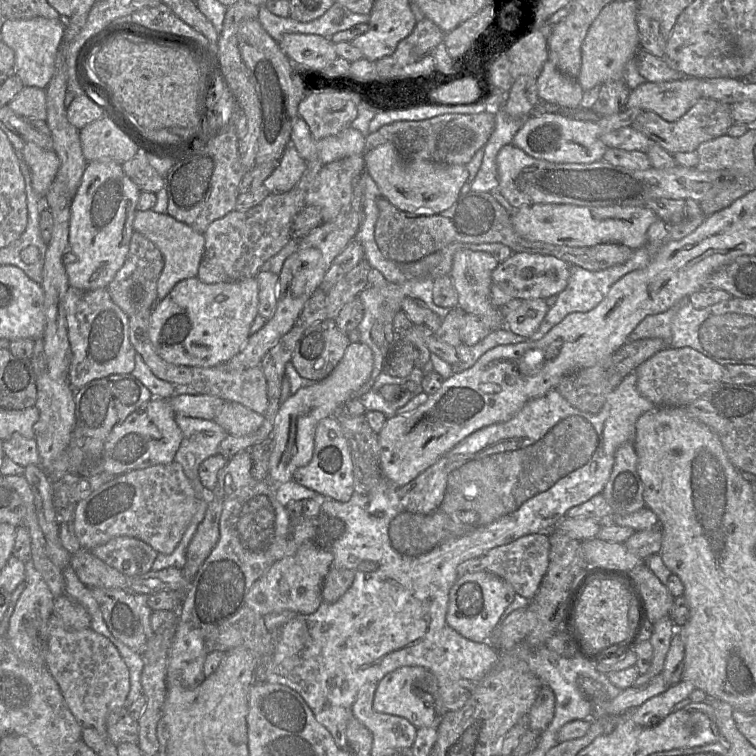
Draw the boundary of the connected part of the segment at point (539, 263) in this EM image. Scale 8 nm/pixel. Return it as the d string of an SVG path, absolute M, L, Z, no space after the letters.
M514 252L492 272L492 282L518 299L546 299L562 292L570 276L570 264L552 255Z

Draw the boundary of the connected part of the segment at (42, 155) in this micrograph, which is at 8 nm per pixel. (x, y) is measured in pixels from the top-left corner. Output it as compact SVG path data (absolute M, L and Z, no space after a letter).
M26 142L22 156L30 169L34 191L45 197L60 169L57 153L43 149L33 142Z

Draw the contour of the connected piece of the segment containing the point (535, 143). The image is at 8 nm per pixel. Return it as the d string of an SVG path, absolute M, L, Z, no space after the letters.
M626 108L624 111L601 117L597 121L576 120L564 113L545 113L530 116L515 134L512 144L536 159L553 163L592 163L603 159L608 147L601 141L601 135L623 127L631 126L643 110Z

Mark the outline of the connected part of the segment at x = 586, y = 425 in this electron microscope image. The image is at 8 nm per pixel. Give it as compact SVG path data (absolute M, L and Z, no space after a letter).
M635 371L630 372L623 378L622 382L608 395L604 406L596 414L586 413L575 408L557 389L551 389L545 395L527 402L510 420L486 426L472 433L406 485L399 486L382 477L368 494L361 495L353 492L351 499L347 502L326 498L320 505L321 512L338 518L345 524L344 533L329 548L334 556L332 568L350 569L354 571L355 578L351 587L337 602L326 603L322 601L319 608L312 614L298 614L292 610L285 610L263 616L264 623L270 633L275 629L281 628L280 639L275 647L267 682L281 684L296 691L310 707L316 720L331 733L337 746L347 750L347 725L352 716L352 705L364 684L369 682L378 683L388 673L404 666L422 666L430 670L436 676L441 692L445 692L447 688L460 679L467 679L473 682L482 680L498 664L500 659L497 643L504 621L513 611L528 607L530 600L518 593L515 594L513 602L506 608L495 626L489 642L475 642L467 639L450 627L446 620L449 593L458 579L458 565L468 559L481 557L491 549L507 545L522 536L537 533L550 534L554 526L566 517L569 509L602 493L611 475L616 450L624 443L633 442L634 444L638 418L654 408L656 406L637 390Z

